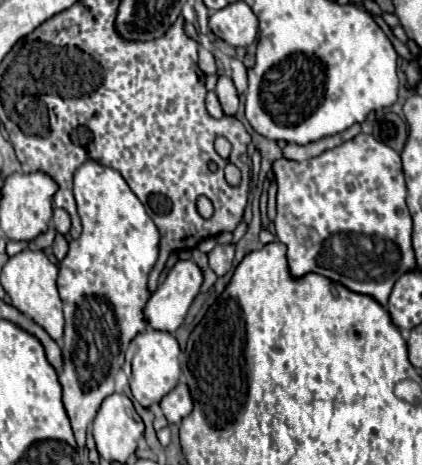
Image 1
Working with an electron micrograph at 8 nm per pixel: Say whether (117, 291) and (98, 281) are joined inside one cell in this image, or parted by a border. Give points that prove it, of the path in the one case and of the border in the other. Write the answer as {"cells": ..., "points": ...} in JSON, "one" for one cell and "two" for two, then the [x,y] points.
{"cells":"one","points":[[101,291]]}

